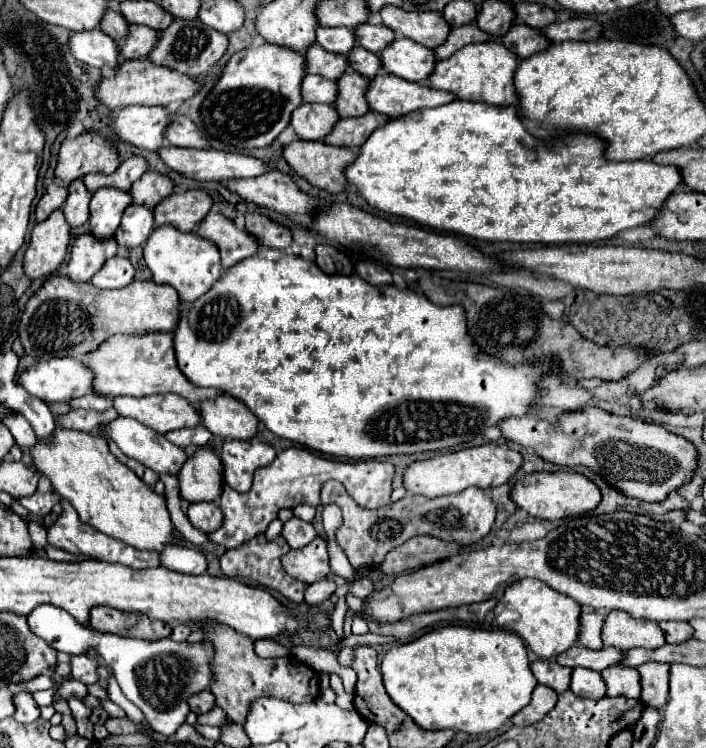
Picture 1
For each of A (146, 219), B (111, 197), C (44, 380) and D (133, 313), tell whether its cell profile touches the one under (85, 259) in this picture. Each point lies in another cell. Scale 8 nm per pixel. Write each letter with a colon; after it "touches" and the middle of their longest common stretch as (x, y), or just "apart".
A: touches (117, 242)
B: touches (99, 238)
C: apart
D: touches (75, 281)

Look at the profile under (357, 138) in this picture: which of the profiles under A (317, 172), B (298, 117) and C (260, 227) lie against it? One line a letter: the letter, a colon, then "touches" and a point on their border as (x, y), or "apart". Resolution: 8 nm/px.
A: touches (340, 146)
B: touches (332, 129)
C: apart

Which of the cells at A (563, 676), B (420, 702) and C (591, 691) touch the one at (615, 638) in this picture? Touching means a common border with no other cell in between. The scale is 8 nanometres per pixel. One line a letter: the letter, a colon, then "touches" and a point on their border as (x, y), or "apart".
A: apart
B: apart
C: apart

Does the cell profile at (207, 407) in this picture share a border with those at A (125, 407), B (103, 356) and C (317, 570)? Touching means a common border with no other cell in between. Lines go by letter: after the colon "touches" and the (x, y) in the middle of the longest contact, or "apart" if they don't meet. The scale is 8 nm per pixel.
A: touches (199, 414)
B: touches (210, 399)
C: apart

